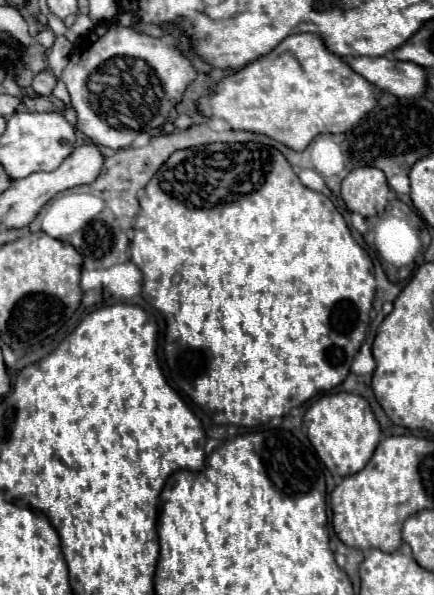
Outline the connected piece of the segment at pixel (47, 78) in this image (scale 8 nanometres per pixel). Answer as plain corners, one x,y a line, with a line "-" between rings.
40,72
38,76
34,76
34,80
32,80
32,90
36,92
36,94
40,94
40,96
50,96
52,94
52,88
54,88
54,84
56,84
56,78
54,78
54,74
50,72

